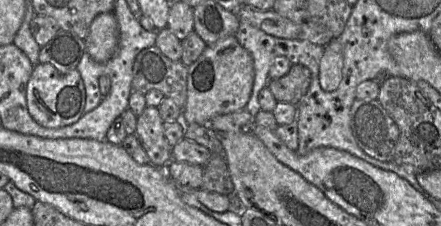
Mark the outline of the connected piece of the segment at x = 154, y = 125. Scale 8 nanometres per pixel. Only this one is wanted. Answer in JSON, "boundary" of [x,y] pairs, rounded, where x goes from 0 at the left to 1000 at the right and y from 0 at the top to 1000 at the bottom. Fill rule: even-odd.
{"boundary":[[[331,469],[311,518],[306,593],[329,664],[340,726],[374,743],[390,712],[388,646],[372,602],[370,531],[358,473]]]}

